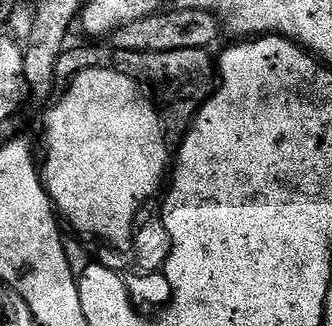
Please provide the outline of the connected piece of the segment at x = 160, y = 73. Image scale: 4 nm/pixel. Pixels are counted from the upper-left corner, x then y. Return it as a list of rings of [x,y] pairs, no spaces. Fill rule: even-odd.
[[[114,46],[107,48],[71,48],[64,47],[61,58],[57,58],[56,81],[70,82],[87,70],[94,68],[111,68],[125,76],[131,77],[139,85],[140,92],[155,105],[159,119],[164,129],[180,128],[186,130],[191,127],[191,121],[203,107],[204,100],[209,95],[207,75],[213,72],[212,53],[205,48],[197,50],[169,50],[161,54],[148,52],[130,52]]]

